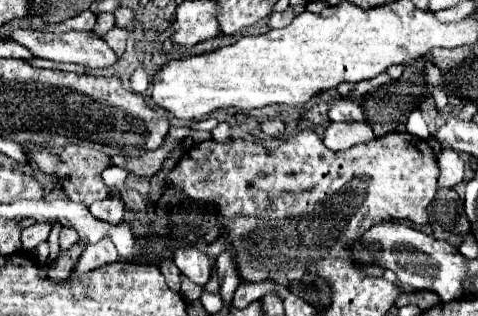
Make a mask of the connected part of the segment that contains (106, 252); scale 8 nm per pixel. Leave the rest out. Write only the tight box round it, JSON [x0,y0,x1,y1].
[72,238,118,276]

